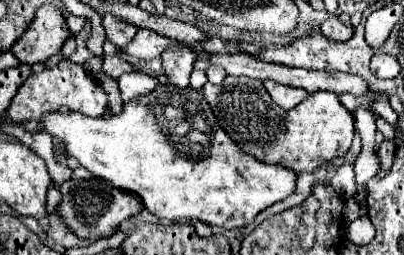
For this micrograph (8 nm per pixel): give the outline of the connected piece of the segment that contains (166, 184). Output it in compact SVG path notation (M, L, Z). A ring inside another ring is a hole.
M156 85L148 95L136 95L124 103L120 113L106 111L102 117L88 117L82 113L50 113L40 119L42 131L50 133L54 139L64 143L68 155L72 155L80 167L88 169L94 177L108 181L118 189L136 193L144 207L158 219L168 221L190 221L200 219L208 225L220 225L226 229L236 229L254 221L254 217L292 195L296 189L296 173L282 165L268 165L252 155L244 153L234 145L234 141L224 133L216 123L208 101L194 87L176 87L176 85ZM178 121L192 121L192 129L186 135L178 135Z

